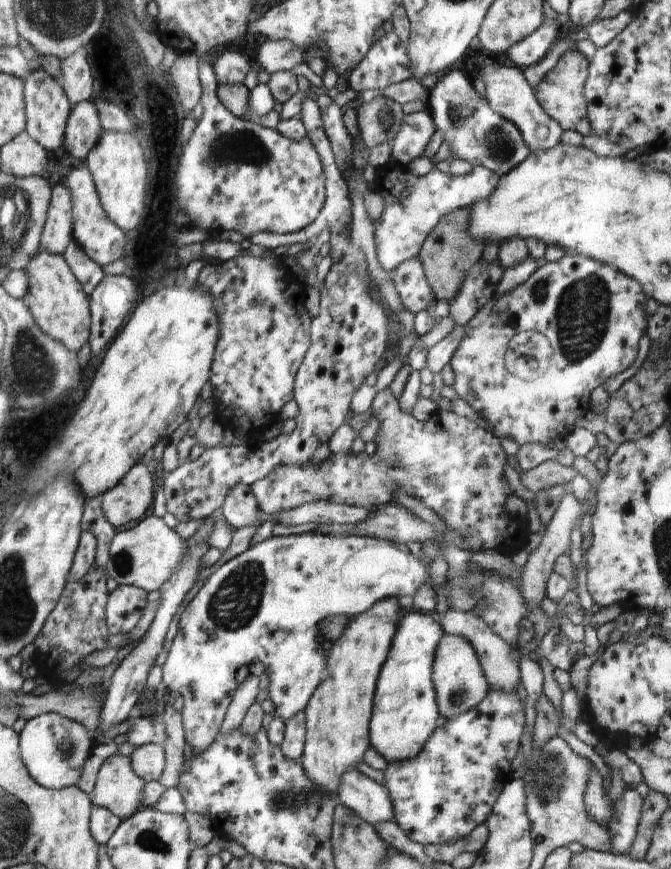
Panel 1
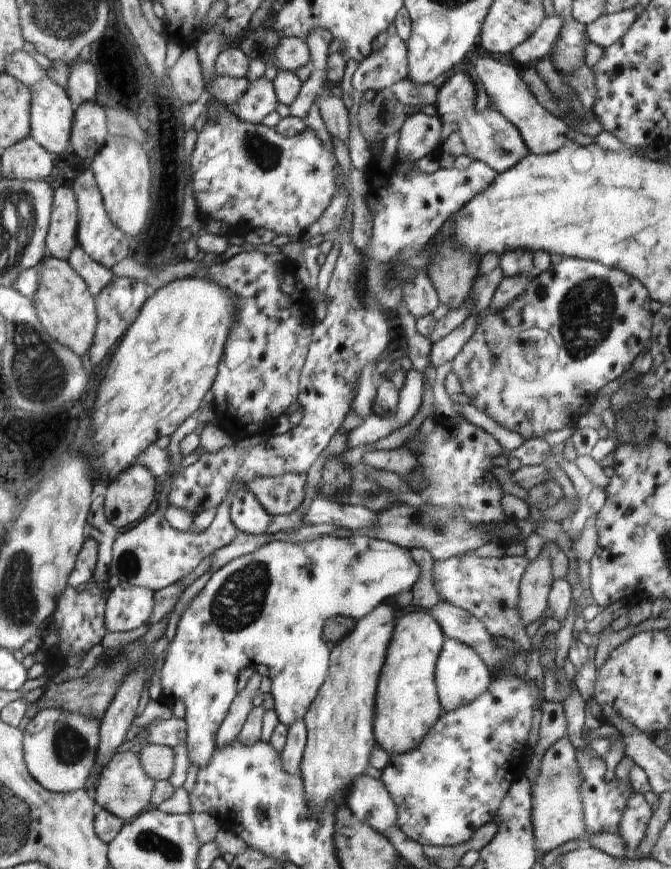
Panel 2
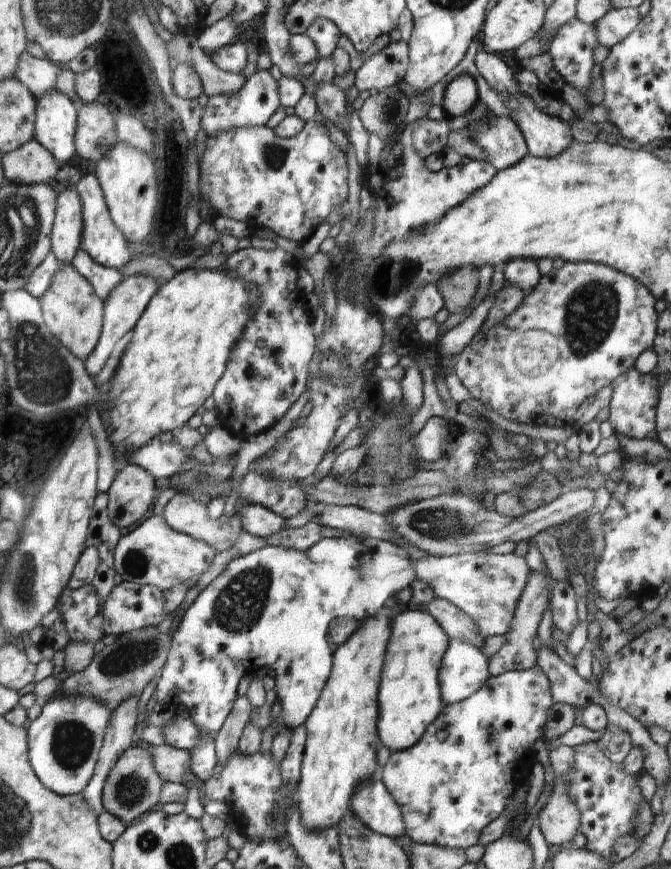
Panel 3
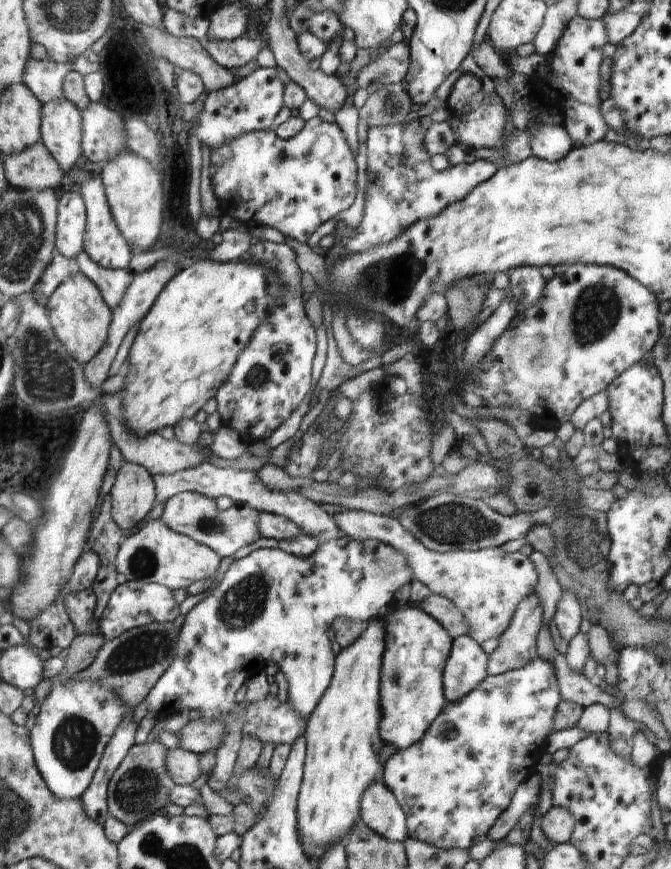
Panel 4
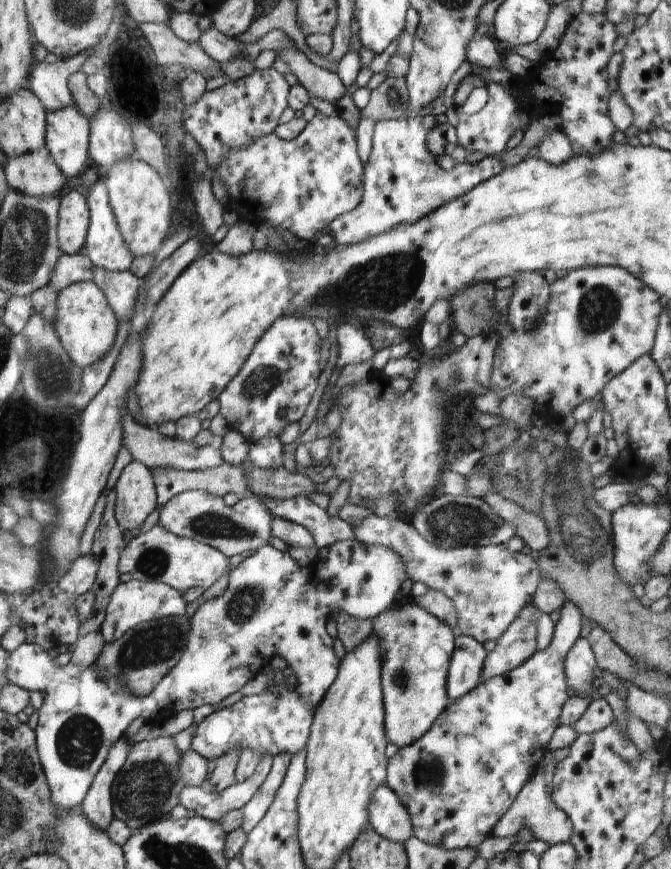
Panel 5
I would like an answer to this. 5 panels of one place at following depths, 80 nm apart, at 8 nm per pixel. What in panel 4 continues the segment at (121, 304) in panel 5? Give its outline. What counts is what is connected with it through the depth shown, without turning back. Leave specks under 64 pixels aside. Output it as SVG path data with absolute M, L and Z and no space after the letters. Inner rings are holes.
M86 253L78 255L76 260L79 272L99 287L103 299L111 308L114 308L132 282L133 274L129 270L109 269L97 265Z

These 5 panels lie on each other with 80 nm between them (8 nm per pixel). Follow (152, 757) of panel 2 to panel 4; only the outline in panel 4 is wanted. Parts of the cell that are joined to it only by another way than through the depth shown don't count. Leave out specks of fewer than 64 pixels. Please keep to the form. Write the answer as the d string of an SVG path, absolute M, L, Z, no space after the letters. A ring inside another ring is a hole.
M180 747L167 750L167 775L176 785L197 785L202 776L200 765L196 753Z

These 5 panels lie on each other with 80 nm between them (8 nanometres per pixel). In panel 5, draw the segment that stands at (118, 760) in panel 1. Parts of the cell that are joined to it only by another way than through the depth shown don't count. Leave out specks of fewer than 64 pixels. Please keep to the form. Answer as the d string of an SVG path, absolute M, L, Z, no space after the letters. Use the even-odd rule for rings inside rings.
M172 737L143 738L134 742L118 779L111 786L115 818L136 832L150 820L168 817L170 810L179 804L179 791L184 785L179 781L180 762L182 752L176 748Z

